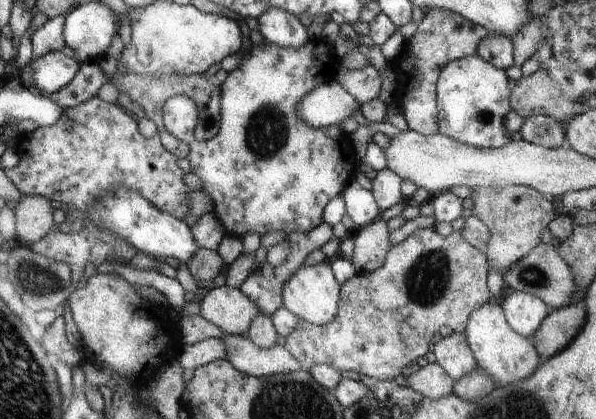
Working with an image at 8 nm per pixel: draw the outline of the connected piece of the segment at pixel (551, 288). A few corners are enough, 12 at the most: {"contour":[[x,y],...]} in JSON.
{"contour":[[539,242],[502,273],[514,291],[550,311],[575,291],[554,242]]}

